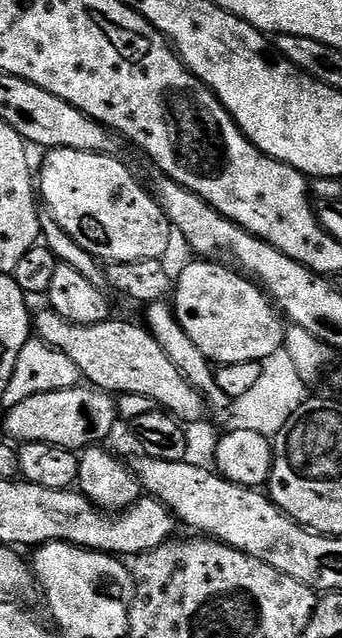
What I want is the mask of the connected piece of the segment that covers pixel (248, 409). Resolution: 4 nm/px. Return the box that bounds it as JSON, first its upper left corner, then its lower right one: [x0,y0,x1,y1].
[227,350,307,438]

